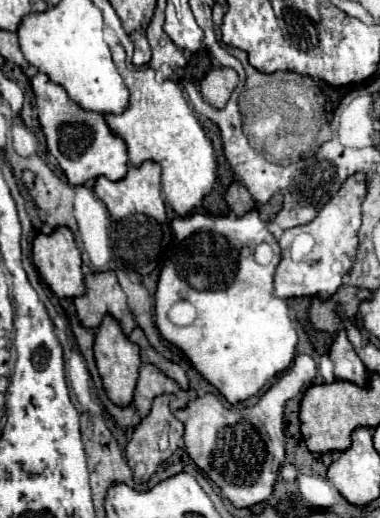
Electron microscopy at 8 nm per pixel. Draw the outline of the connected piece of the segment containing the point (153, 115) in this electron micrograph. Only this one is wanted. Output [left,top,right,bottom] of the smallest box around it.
[106,45,216,217]

